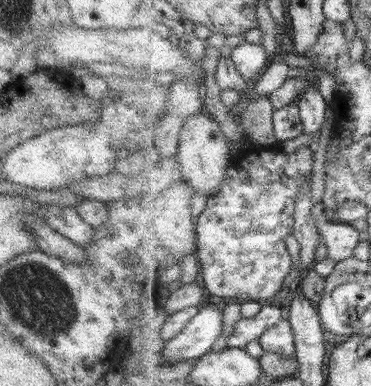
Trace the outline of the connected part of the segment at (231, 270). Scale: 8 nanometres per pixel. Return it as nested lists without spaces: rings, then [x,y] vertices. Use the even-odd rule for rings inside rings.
[[[279,142],[276,146],[258,147],[255,149],[246,150],[240,153],[238,157],[234,157],[231,161],[230,167],[226,169],[226,177],[220,185],[220,191],[216,195],[210,195],[207,197],[207,203],[205,209],[200,213],[197,219],[197,251],[196,254],[201,266],[201,280],[202,284],[206,286],[210,294],[219,298],[237,298],[240,301],[245,302],[257,302],[265,299],[272,299],[284,285],[284,279],[286,275],[292,271],[292,257],[288,253],[288,247],[286,247],[286,236],[294,234],[294,224],[296,224],[296,203],[298,199],[298,192],[300,192],[300,186],[310,180],[312,177],[311,171],[314,167],[314,149],[308,149],[308,147],[298,147],[296,151],[291,153],[285,153],[284,150],[279,148]]]

